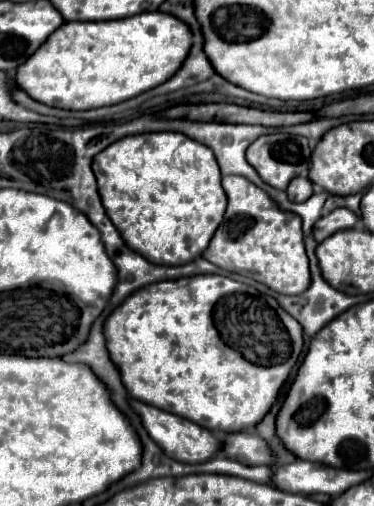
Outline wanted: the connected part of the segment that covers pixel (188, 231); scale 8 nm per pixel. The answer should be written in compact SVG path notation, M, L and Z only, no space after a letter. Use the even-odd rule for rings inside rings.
M147 132L125 136L95 156L93 172L101 202L113 226L119 230L127 246L153 264L179 266L199 258L211 242L219 222L223 220L227 196L221 186L221 172L213 152L201 142L193 142L179 132Z

